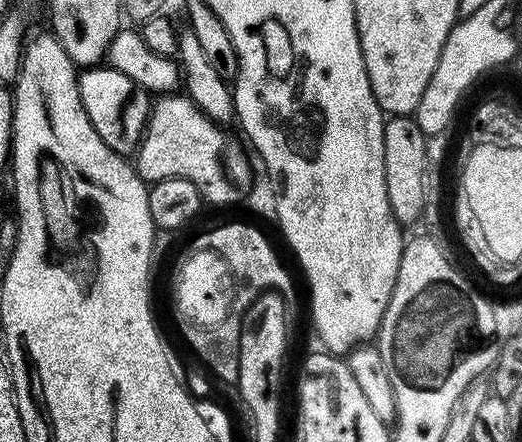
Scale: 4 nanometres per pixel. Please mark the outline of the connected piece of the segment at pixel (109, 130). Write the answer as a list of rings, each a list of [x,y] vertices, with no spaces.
[[[108,65],[84,68],[77,79],[80,101],[103,143],[117,155],[130,156],[144,134],[149,120],[151,97],[147,90],[136,85],[127,75]]]

